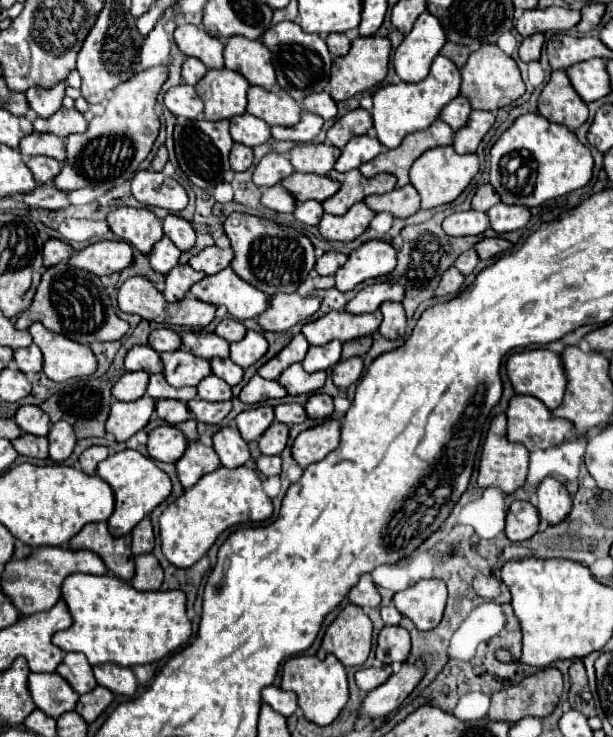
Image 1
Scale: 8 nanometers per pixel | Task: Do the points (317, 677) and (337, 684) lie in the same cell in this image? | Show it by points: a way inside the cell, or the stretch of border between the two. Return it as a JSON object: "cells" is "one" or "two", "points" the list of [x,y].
{"cells":"one","points":[[327,678]]}

